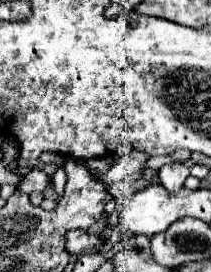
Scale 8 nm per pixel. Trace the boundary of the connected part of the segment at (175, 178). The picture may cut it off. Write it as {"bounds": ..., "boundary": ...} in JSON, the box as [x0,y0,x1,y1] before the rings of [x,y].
{"bounds":[157,162,189,194],"boundary":[[[173,162],[173,164],[159,168],[157,174],[159,174],[159,182],[165,186],[165,190],[171,194],[177,194],[183,188],[185,178],[189,176],[189,168],[185,168],[179,162]]]}

